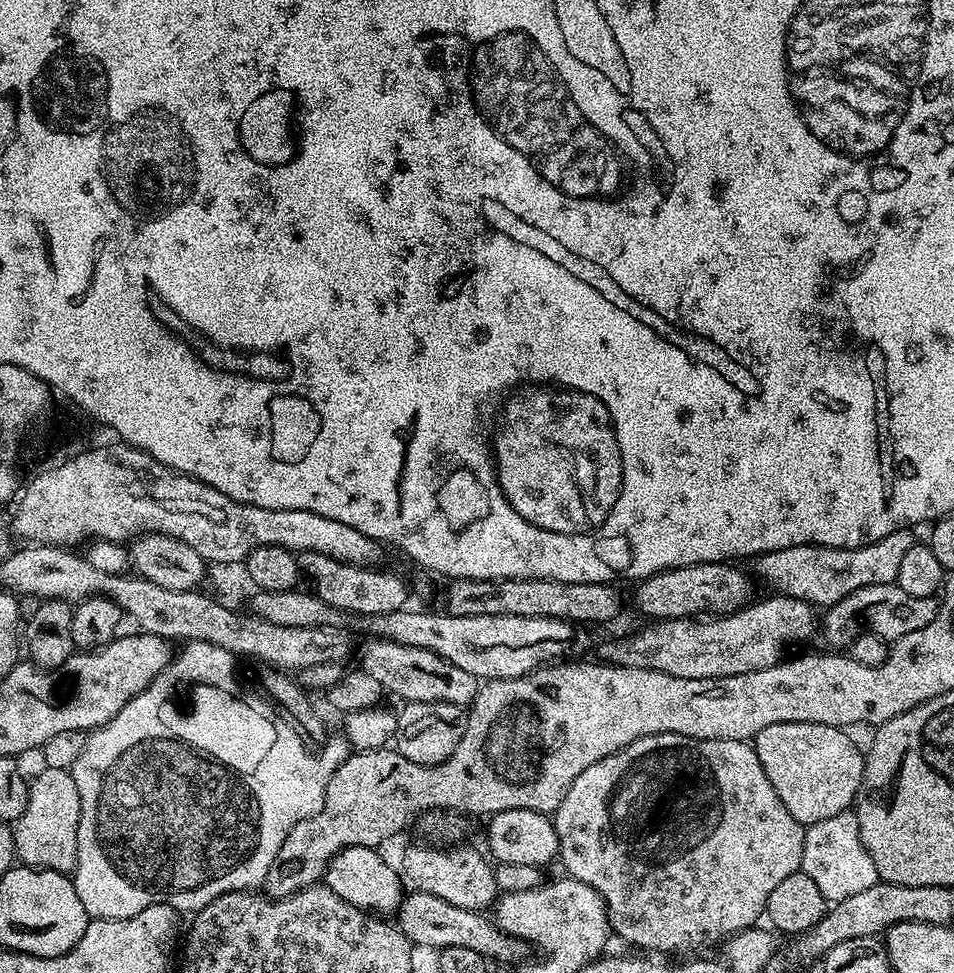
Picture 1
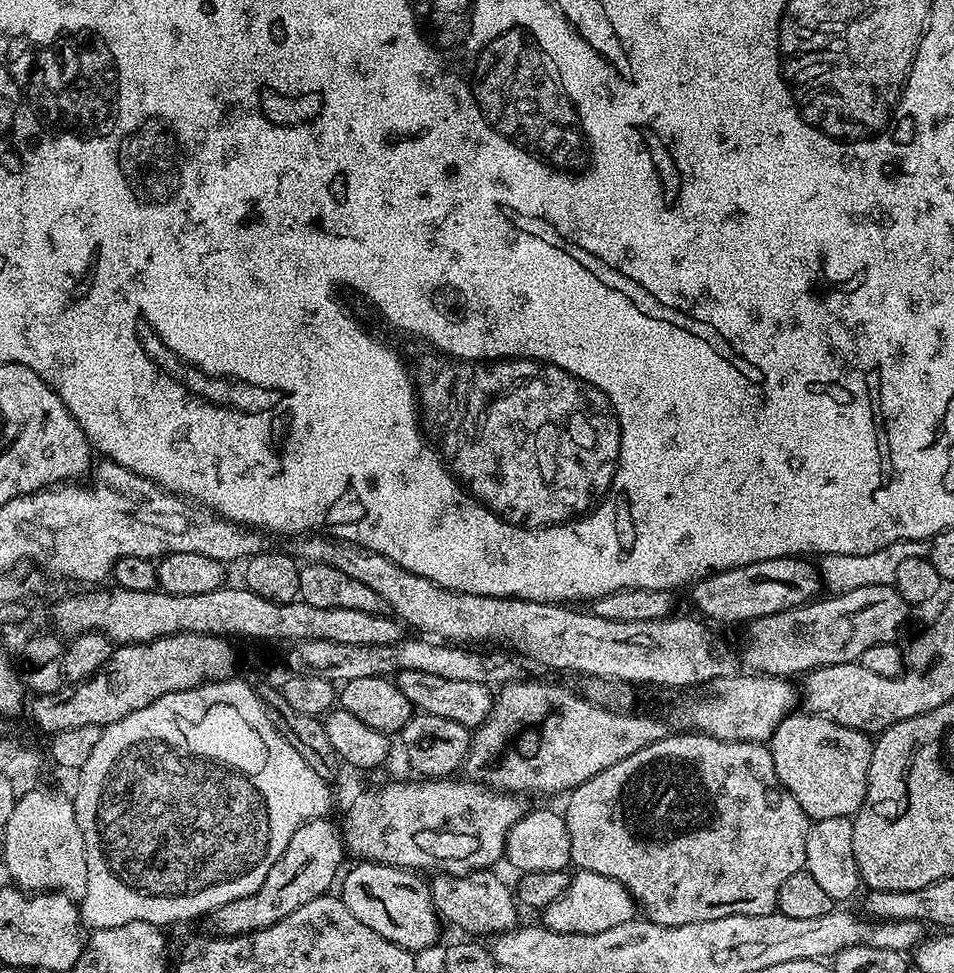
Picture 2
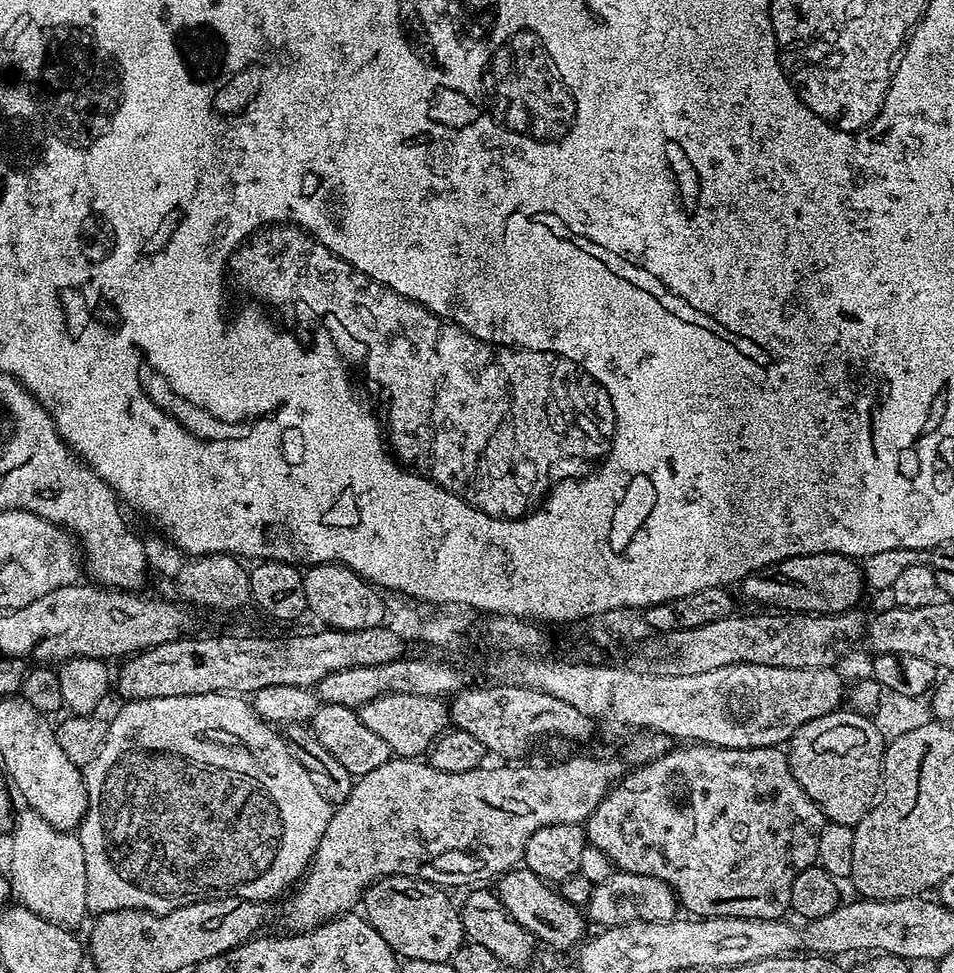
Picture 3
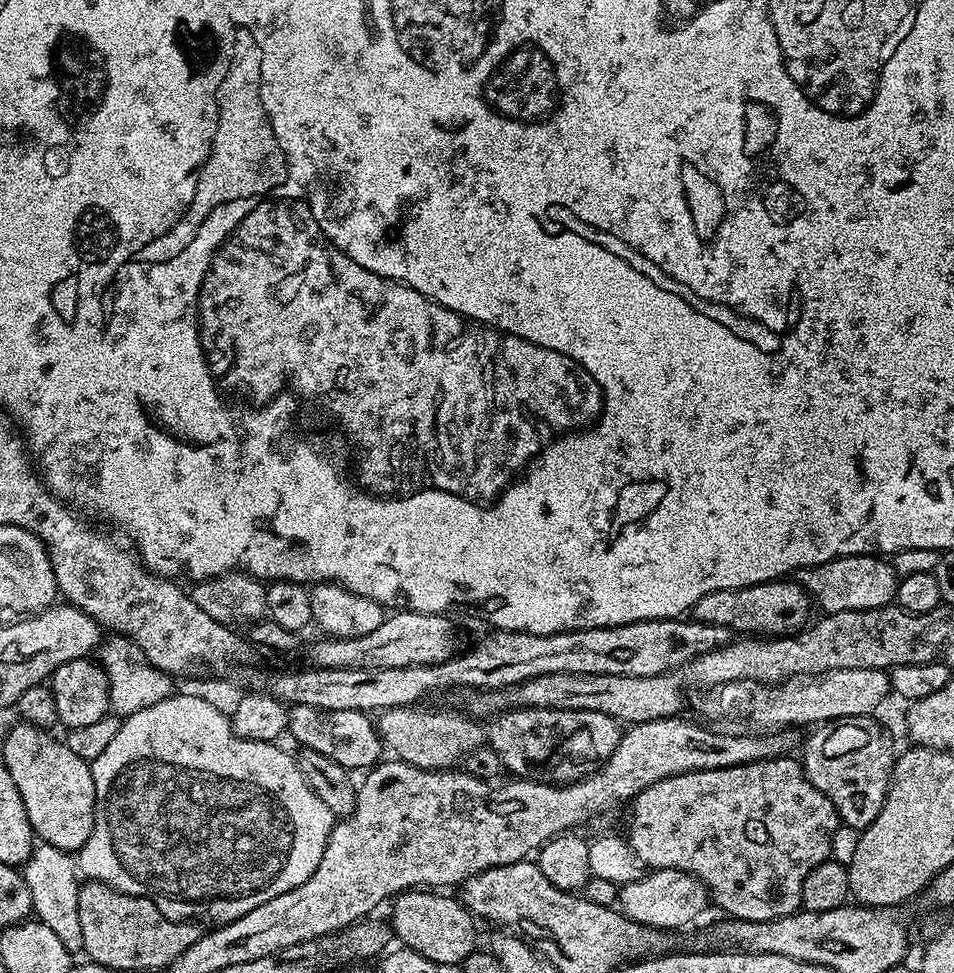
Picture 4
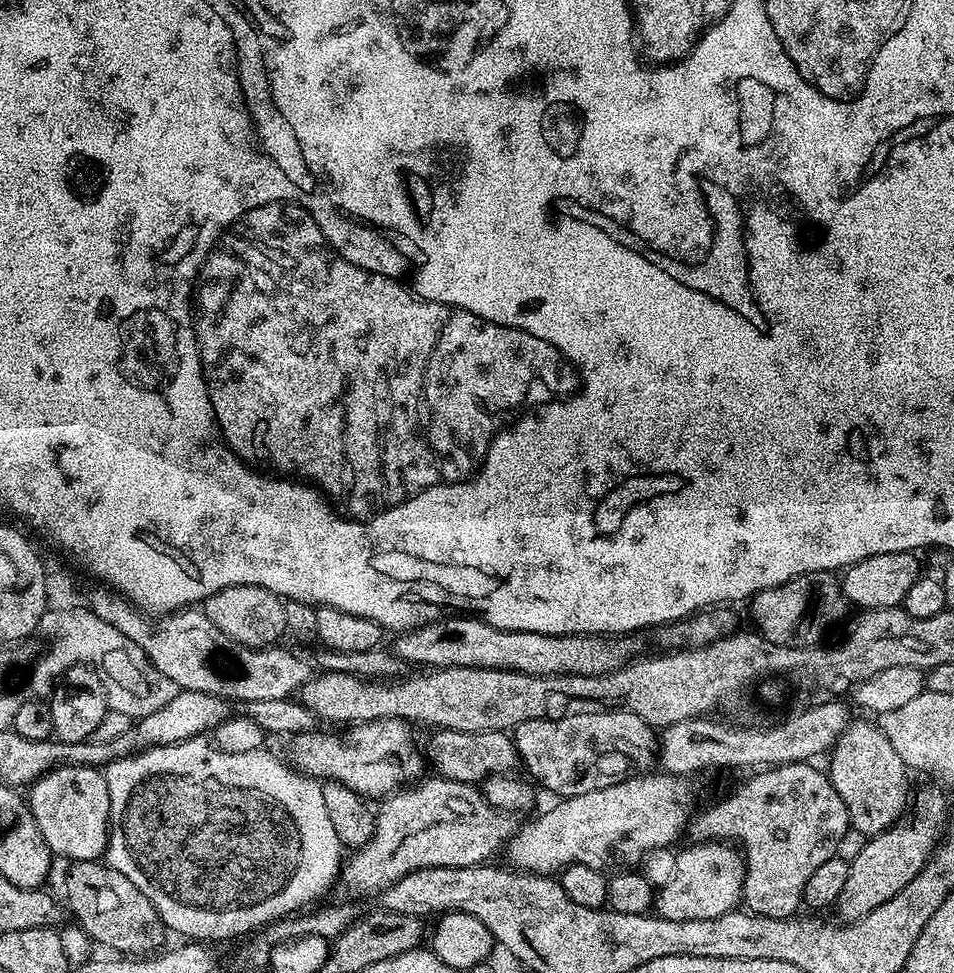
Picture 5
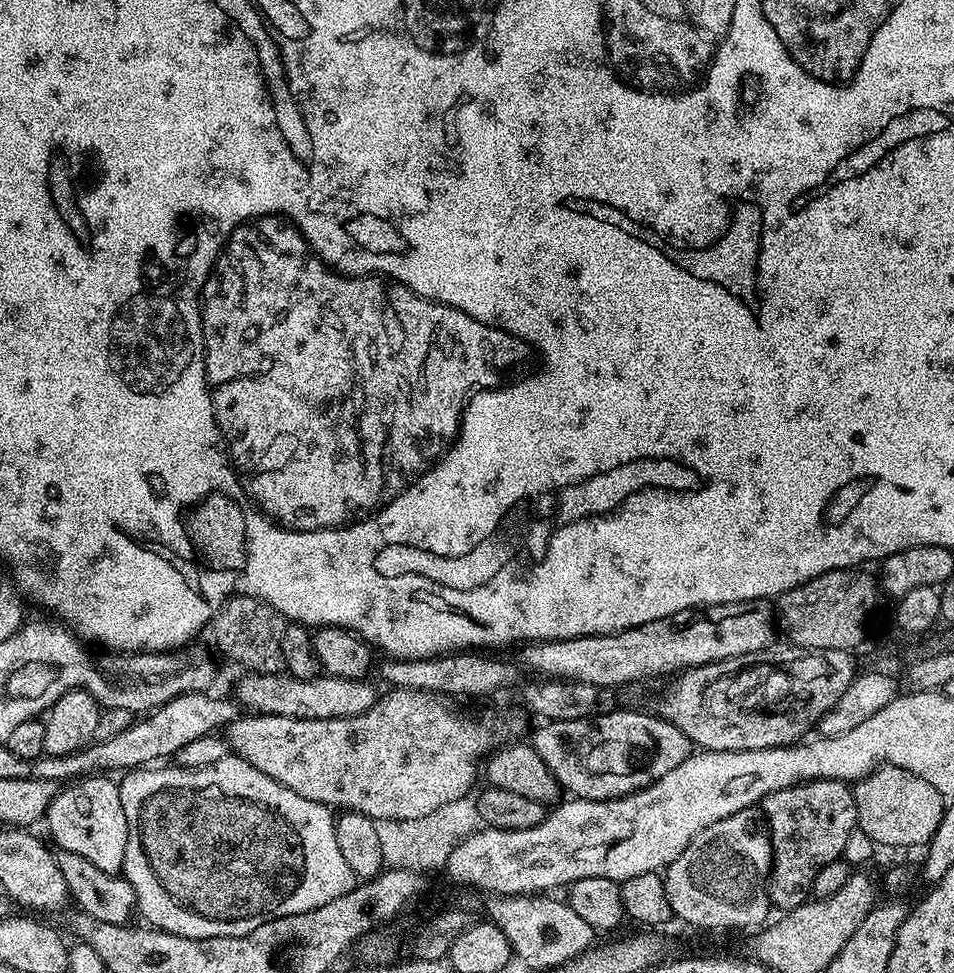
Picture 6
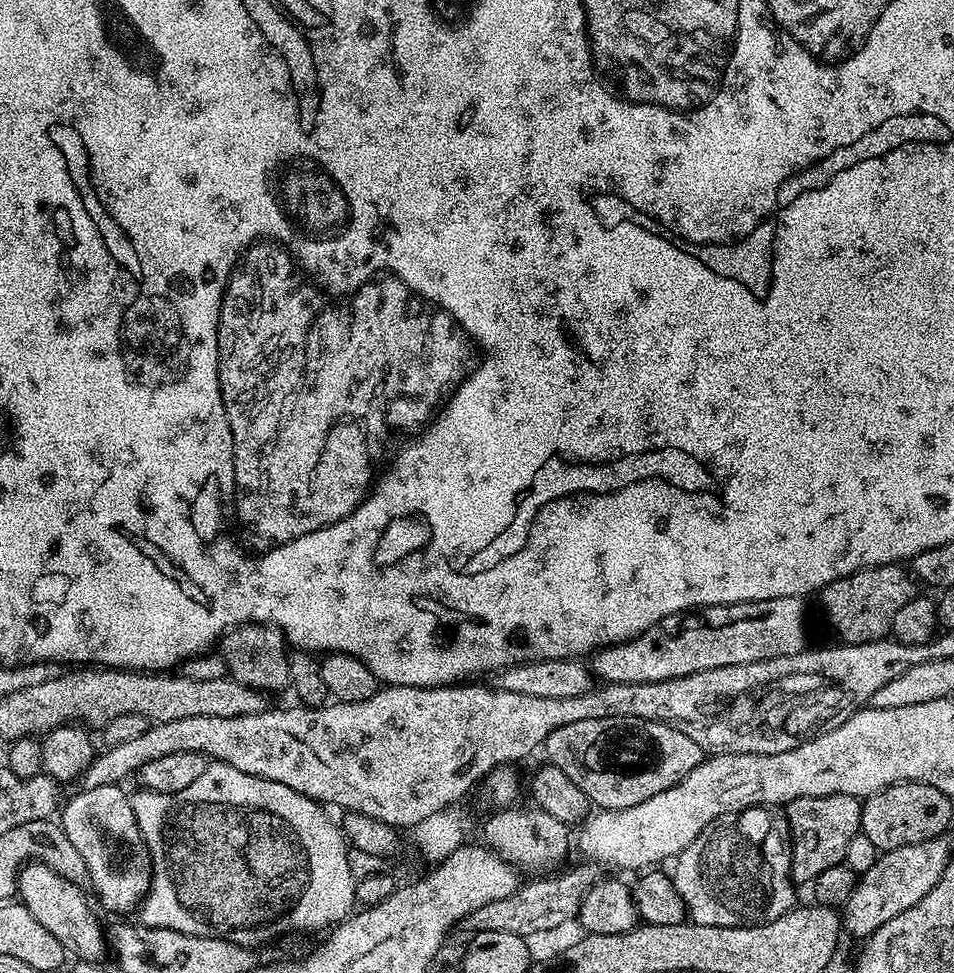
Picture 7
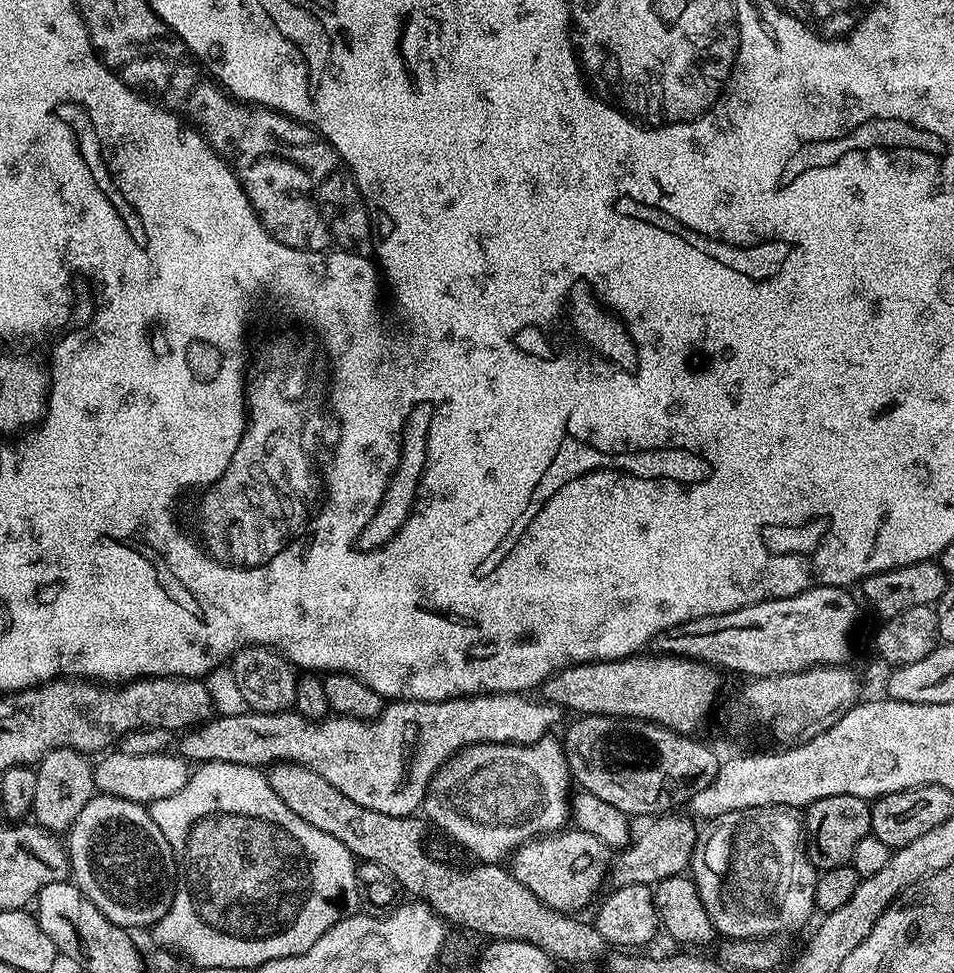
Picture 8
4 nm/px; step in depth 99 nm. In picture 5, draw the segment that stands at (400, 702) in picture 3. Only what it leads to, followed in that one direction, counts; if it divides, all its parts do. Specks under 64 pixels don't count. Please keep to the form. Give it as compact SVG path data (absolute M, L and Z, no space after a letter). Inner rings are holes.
M438 728L427 733L428 741L422 744L427 763L434 767L435 775L445 780L479 785L488 776L508 774L520 764L516 741L508 732L459 732Z

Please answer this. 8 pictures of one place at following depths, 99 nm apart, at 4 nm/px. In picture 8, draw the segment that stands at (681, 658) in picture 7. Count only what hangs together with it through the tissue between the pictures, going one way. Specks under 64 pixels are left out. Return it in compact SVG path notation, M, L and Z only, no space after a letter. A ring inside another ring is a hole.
M822 584L807 588L806 591L793 596L763 600L726 614L687 620L658 633L654 648L660 654L685 656L687 660L699 660L702 664L711 664L713 668L723 670L725 673L745 672L743 675L748 678L794 674L807 668L818 668L822 664L840 666L851 661L848 659L852 656L852 627L856 624L857 597L855 595L852 597L848 592L851 591L843 587L832 588L829 584Z

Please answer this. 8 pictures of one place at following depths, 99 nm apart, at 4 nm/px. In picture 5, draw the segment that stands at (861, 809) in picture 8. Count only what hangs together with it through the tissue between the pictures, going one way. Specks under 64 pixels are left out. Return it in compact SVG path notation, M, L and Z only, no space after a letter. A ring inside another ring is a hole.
M812 762L802 764L780 764L776 768L765 768L757 771L749 780L744 780L737 786L733 792L725 794L721 800L713 802L709 808L704 808L695 813L689 819L686 829L687 835L692 835L691 838L696 842L735 842L738 845L739 851L744 857L744 894L742 904L749 912L754 912L758 916L766 918L778 918L779 920L789 919L801 911L804 903L804 891L806 890L806 881L814 875L814 870L818 870L818 866L822 866L826 862L830 862L830 858L836 855L838 850L838 842L842 839L842 834L846 834L849 828L848 811L842 802L842 798L838 798L838 790L834 790L834 786L828 781L827 771L816 769L817 765Z

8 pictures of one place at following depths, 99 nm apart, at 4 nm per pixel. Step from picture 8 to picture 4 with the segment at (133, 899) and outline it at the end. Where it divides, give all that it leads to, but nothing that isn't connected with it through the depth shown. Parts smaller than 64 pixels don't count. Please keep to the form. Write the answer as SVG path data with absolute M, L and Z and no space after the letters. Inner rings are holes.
M16 722L4 736L2 762L10 770L10 778L14 778L18 794L22 794L22 806L26 806L33 833L45 844L69 854L76 854L86 842L86 838L90 838L90 830L94 830L96 791L92 766L89 761L78 758L78 754L74 754L74 750L70 750L70 746L63 739L55 740L52 735L51 731L35 728L32 724Z

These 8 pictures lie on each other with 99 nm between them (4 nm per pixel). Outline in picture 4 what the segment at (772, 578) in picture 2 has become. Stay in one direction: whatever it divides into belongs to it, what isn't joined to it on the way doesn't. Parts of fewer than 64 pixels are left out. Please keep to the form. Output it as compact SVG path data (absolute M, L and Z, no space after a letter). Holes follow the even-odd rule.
M879 555L843 556L825 564L819 564L816 568L800 569L798 582L808 591L815 607L824 614L842 610L887 608L895 601L898 577L895 567L884 560L887 559Z

